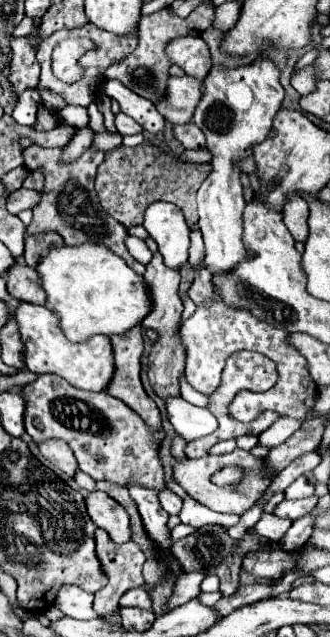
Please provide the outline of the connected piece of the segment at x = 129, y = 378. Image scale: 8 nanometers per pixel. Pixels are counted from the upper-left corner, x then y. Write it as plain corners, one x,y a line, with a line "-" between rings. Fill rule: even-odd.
142,323
134,325
134,329
128,329
126,333
120,333
120,335
114,335
114,337
108,337
110,343
112,343
112,349
114,349
114,363
116,363
116,369
114,369
114,377
110,379
110,385
106,385
106,391
110,395
114,395
116,399
124,401
130,409
134,409
134,413
138,413
146,425
150,425
152,433
158,433
162,431
162,417
160,417
160,411
154,403
154,399
144,391
142,387
142,381
140,381
140,357
144,353
144,335
142,335

